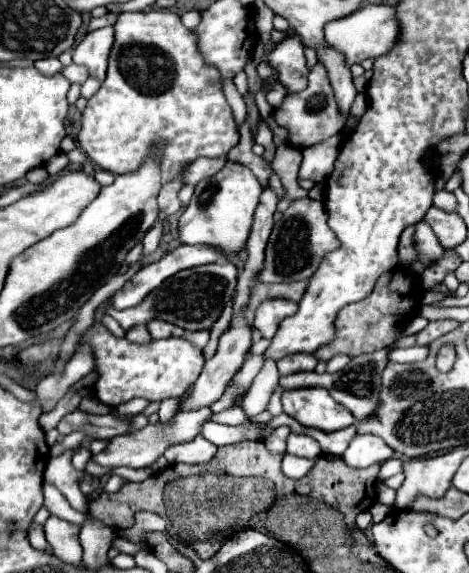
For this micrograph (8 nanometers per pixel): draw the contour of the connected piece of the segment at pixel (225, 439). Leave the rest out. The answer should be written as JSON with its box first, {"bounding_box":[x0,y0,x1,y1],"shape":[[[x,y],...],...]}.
{"bounding_box":[202,423,274,445],"shape":[[[206,423],[202,427],[202,435],[212,441],[214,445],[230,445],[230,443],[238,443],[238,441],[246,441],[246,439],[264,439],[268,437],[274,427],[268,427],[266,423],[256,423],[262,429],[262,437],[260,437],[260,429],[250,425],[250,423],[242,423],[236,427],[228,427],[228,425],[218,425],[218,423]]]}

